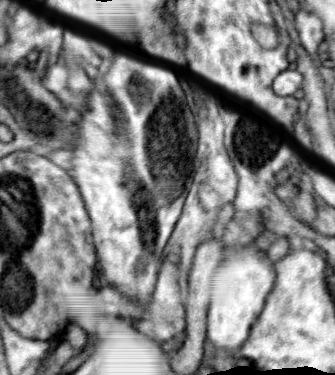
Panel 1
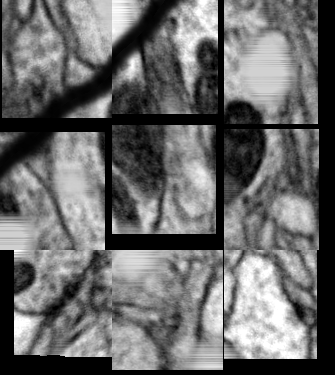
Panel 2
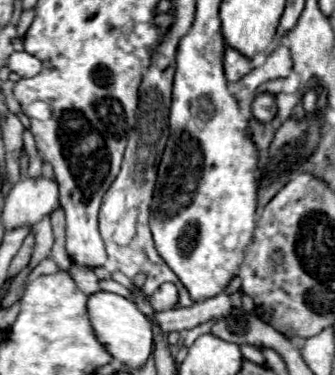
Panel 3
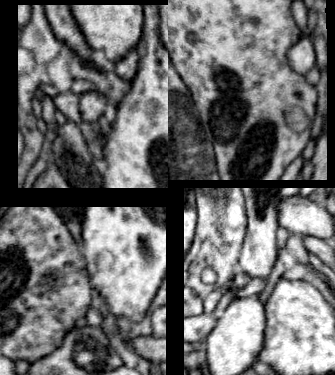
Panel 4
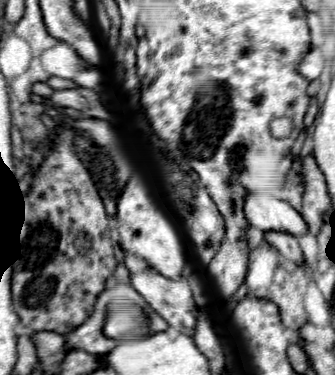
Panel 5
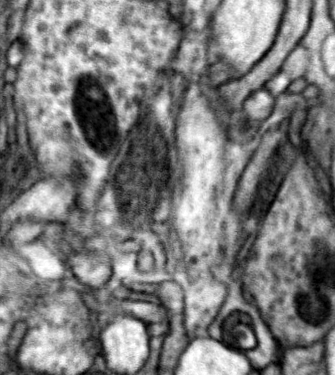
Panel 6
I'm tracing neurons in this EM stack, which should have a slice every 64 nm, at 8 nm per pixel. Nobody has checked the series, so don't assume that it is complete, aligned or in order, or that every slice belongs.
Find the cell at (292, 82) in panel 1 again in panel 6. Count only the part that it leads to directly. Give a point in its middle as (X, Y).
(14, 56)

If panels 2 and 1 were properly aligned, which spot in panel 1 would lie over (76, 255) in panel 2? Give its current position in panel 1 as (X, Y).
(77, 269)

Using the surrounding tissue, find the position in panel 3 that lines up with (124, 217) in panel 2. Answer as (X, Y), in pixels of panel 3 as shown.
(189, 253)

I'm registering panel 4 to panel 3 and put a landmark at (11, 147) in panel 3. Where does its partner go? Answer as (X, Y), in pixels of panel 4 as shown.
(322, 167)

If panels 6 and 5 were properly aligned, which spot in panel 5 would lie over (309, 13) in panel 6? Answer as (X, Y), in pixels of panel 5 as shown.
(44, 15)

